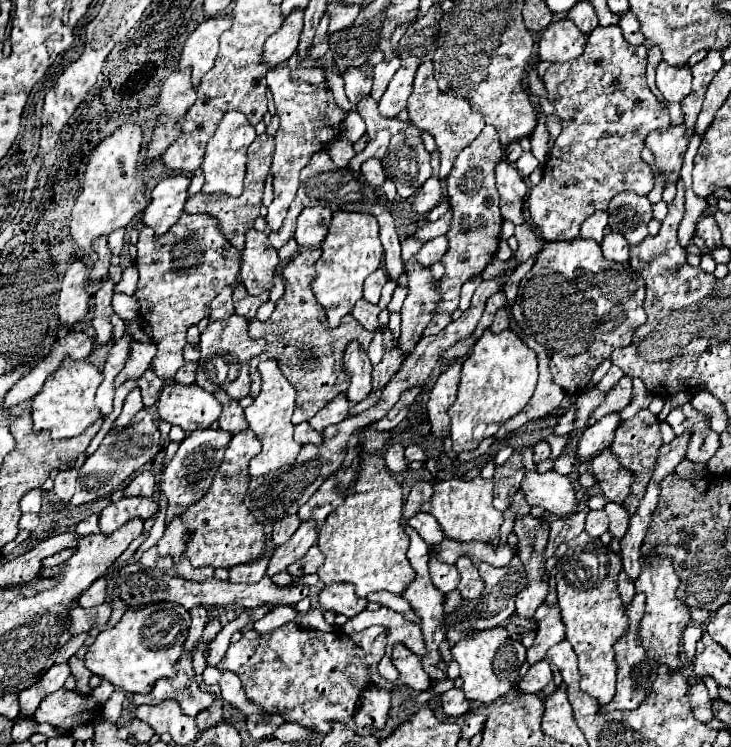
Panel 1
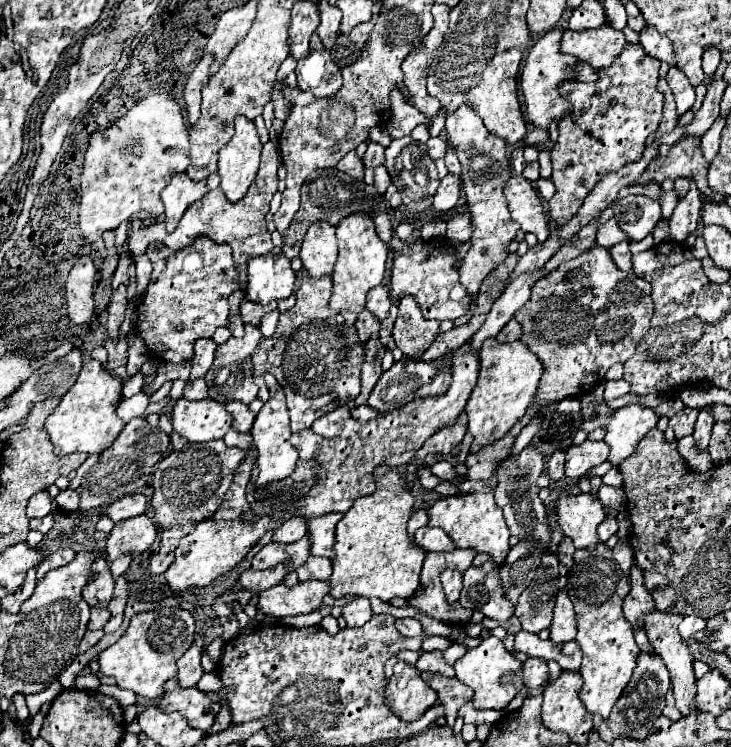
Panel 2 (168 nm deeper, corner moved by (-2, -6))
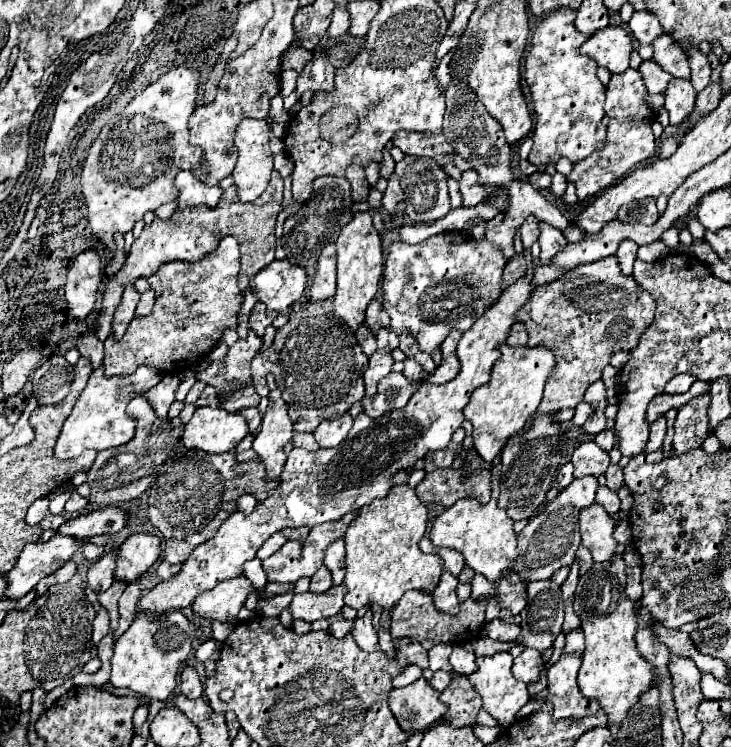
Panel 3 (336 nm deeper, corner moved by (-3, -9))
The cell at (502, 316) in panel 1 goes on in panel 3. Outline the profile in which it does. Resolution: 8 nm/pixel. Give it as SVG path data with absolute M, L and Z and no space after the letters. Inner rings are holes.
M514 323L512 331L510 331L508 339L506 339L506 345L522 347L522 345L526 345L526 341L528 341L528 335L526 335L526 329L524 329L524 323Z

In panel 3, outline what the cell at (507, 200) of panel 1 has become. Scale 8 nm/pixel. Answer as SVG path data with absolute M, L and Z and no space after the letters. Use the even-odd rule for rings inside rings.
M540 221L538 223L540 225L540 237L538 237L538 241L540 241L540 261L542 263L548 263L568 241L566 241L566 237L558 231L558 229L554 229L552 225L548 225L548 223L544 223L544 221Z

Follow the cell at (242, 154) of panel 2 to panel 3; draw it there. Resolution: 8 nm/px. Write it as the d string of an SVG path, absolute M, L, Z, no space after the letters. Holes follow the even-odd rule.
M244 119L236 127L234 143L238 147L238 163L232 171L232 177L238 191L238 199L242 203L258 199L270 181L274 163L268 139L270 129L266 121Z

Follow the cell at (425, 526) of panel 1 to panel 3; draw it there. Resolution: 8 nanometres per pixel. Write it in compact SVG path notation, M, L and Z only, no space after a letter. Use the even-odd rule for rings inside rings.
M438 547L436 549L436 555L440 555L444 559L444 569L450 571L452 575L460 575L460 571L464 569L464 557L458 551Z

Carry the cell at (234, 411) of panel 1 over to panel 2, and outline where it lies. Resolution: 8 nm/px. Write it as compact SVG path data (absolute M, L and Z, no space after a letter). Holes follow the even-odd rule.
M229 402L227 404L227 410L233 414L233 428L239 430L239 432L249 432L251 426L253 426L253 420L255 420L255 412L249 410L247 404L243 402Z

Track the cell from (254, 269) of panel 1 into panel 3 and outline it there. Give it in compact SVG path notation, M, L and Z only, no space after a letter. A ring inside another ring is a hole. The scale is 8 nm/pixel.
M276 259L250 277L250 287L266 303L268 313L280 313L302 297L306 281L302 267L292 265L288 259Z

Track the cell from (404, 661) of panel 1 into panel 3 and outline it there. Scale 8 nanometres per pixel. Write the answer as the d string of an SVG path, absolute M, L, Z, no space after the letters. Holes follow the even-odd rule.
M424 677L414 683L392 689L388 705L404 731L426 731L430 723L436 723L446 713L444 703L438 701L438 691L434 691Z

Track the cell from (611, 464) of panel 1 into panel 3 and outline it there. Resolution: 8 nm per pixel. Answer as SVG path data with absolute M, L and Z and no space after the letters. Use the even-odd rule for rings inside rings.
M598 487L598 491L596 491L596 503L600 503L610 515L614 515L616 511L620 511L620 499L618 499L618 495L612 489L608 489L608 487Z

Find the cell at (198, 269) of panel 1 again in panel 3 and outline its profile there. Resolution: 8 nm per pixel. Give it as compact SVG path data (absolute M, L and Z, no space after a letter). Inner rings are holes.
M224 237L212 253L196 263L170 261L148 277L156 291L156 303L148 317L134 317L120 341L104 343L104 371L108 377L132 375L140 365L160 371L174 371L182 363L190 363L220 341L226 327L236 329L243 294L236 285L240 269L240 251L234 237Z

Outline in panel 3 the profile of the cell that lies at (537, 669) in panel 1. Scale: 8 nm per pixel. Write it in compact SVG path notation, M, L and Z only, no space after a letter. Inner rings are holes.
M524 649L522 655L518 655L514 659L512 673L514 673L516 679L520 679L520 681L524 681L528 685L528 683L536 683L540 679L542 669L544 669L544 661L540 657L540 651Z

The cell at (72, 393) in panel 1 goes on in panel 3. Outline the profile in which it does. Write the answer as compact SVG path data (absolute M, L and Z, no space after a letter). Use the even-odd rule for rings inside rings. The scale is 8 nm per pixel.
M102 367L94 369L72 413L64 421L64 427L54 447L54 455L58 459L72 459L78 457L84 449L102 451L128 443L134 437L136 423L126 415L126 405L130 403L132 397L136 397L136 391L144 393L154 385L158 385L160 381L162 381L162 371L156 371L156 367L140 367L130 377L106 377Z

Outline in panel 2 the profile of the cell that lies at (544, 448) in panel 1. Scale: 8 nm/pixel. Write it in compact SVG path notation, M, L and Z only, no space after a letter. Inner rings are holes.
M555 452L547 462L547 474L551 480L561 480L565 474L565 452Z

